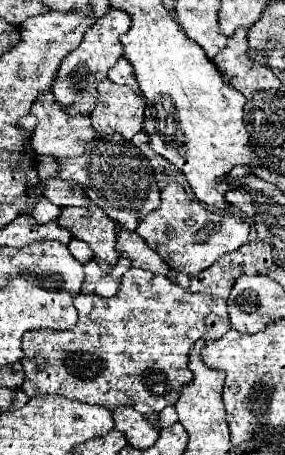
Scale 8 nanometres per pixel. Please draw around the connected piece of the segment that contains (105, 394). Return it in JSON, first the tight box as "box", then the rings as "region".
{"box":[22,268,210,414],"region":[[[130,268],[114,296],[102,298],[96,294],[80,294],[74,298],[78,310],[78,322],[72,330],[56,332],[50,329],[34,329],[22,336],[24,358],[24,384],[22,390],[28,396],[44,394],[62,394],[72,400],[86,404],[98,404],[108,410],[118,406],[136,406],[138,412],[150,414],[160,412],[162,408],[176,404],[180,386],[192,380],[188,370],[188,352],[192,344],[204,336],[204,318],[210,314],[210,296],[194,294],[178,284],[170,282],[166,276],[152,274],[140,268]]]}

